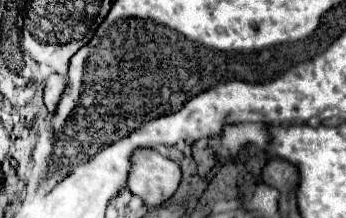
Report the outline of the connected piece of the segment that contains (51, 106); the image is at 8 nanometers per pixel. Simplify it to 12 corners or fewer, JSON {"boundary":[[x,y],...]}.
{"boundary":[[51,75],[43,91],[44,103],[53,113],[63,91],[65,77]]}

